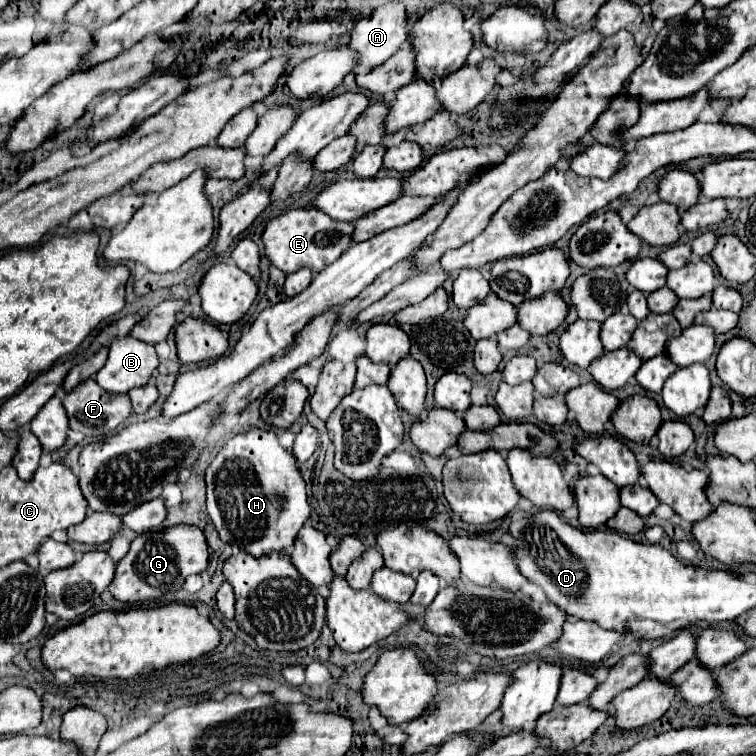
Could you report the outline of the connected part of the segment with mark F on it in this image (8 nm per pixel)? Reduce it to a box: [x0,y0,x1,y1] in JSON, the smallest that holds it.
[64,378,132,438]

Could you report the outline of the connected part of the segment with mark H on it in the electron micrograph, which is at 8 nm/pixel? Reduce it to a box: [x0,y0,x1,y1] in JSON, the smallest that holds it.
[206,428,310,558]

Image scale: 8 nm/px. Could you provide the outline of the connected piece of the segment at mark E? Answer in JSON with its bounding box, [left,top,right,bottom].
[262,208,354,274]

